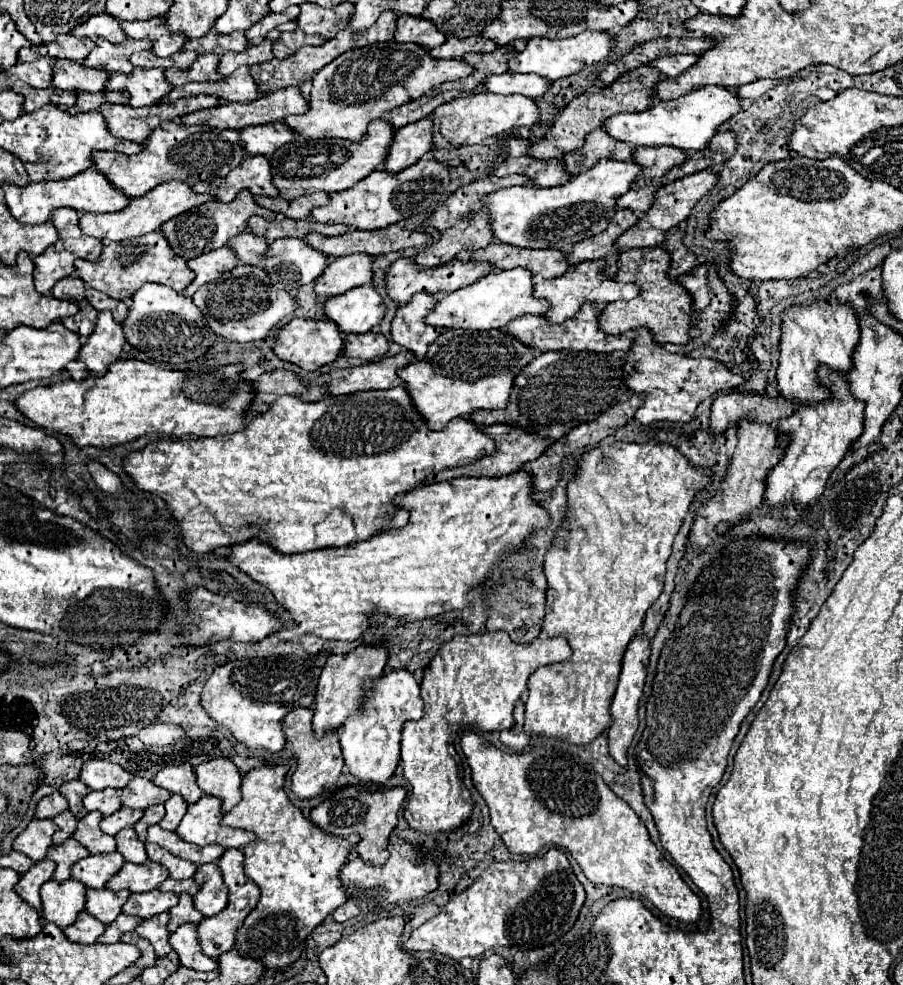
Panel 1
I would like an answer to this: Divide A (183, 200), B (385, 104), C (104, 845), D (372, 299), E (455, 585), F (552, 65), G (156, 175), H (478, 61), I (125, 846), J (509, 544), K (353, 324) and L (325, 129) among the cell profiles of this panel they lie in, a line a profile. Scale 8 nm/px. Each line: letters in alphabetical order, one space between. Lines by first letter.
A
B L
C
D K
E J
F
G
H
I

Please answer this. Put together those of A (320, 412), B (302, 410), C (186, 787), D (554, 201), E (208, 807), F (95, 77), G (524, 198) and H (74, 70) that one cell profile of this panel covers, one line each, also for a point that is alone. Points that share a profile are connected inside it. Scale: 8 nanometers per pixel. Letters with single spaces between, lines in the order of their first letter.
A B
C
D G
E
F H

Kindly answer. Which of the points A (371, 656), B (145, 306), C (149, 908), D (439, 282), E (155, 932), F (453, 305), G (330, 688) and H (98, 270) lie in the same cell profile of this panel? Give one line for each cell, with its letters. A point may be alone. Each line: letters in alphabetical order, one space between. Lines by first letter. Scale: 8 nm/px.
A G
B
C
D
E
F
H

